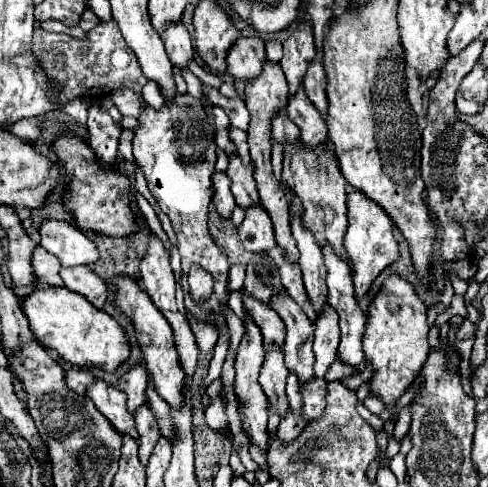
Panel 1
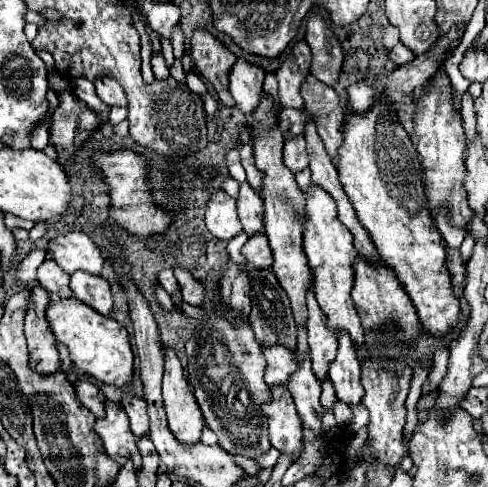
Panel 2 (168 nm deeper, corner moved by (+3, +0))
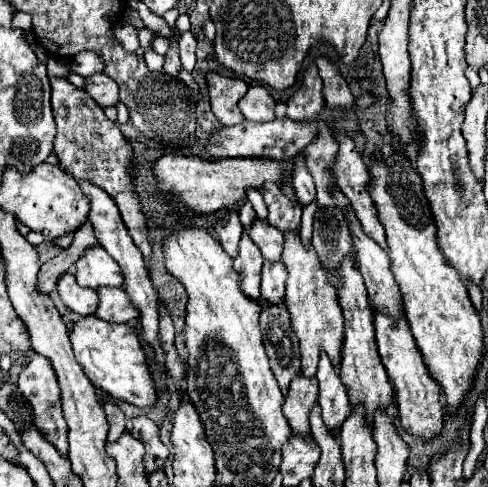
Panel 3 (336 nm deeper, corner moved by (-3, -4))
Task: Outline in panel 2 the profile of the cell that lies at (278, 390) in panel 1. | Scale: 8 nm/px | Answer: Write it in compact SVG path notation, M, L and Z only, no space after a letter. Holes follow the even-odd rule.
M270 386L270 396L272 400L262 404L262 412L268 418L270 442L274 448L292 454L296 460L298 452L302 450L302 422L290 392L286 386Z

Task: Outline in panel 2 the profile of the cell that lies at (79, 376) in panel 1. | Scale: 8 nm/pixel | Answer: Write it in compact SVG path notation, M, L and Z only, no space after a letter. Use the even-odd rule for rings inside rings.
M78 380L74 384L76 390L76 398L82 402L82 406L86 406L96 418L104 416L104 394L100 392L100 388L88 380Z

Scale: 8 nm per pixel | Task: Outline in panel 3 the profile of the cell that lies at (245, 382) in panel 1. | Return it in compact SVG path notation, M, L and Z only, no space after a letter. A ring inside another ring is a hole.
M248 232L242 234L240 240L240 254L234 260L234 268L240 274L240 286L244 290L244 294L248 294L250 298L258 300L260 298L260 270L262 270L262 254L258 250L258 246L254 242L250 242Z

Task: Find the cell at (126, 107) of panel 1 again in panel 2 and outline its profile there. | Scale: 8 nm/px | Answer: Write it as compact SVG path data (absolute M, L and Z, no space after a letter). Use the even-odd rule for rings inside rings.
M98 78L94 82L96 86L96 94L102 98L102 102L106 102L108 106L126 106L126 94L122 90L122 86L114 80L114 78Z

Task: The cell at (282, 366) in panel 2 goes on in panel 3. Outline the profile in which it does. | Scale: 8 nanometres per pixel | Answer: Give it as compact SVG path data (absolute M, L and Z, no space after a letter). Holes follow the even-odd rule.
M298 374L290 384L282 410L292 432L304 440L312 440L308 430L308 410L312 408L312 402L318 402L318 382L316 378L304 378Z

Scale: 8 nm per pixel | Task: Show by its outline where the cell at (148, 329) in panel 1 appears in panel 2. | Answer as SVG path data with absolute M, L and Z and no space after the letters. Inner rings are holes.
M166 346L164 360L164 380L162 380L162 396L164 408L168 416L168 426L180 442L194 444L200 442L200 432L204 426L204 418L200 406L196 404L194 392L184 378L184 368L176 356L176 352Z

